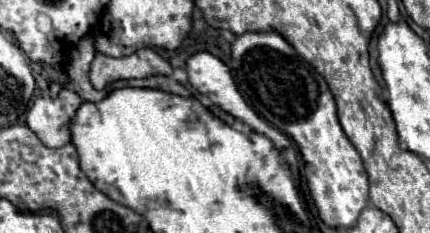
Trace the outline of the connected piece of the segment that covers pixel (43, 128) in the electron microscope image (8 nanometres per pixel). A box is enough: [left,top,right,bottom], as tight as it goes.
[27,87,81,147]

